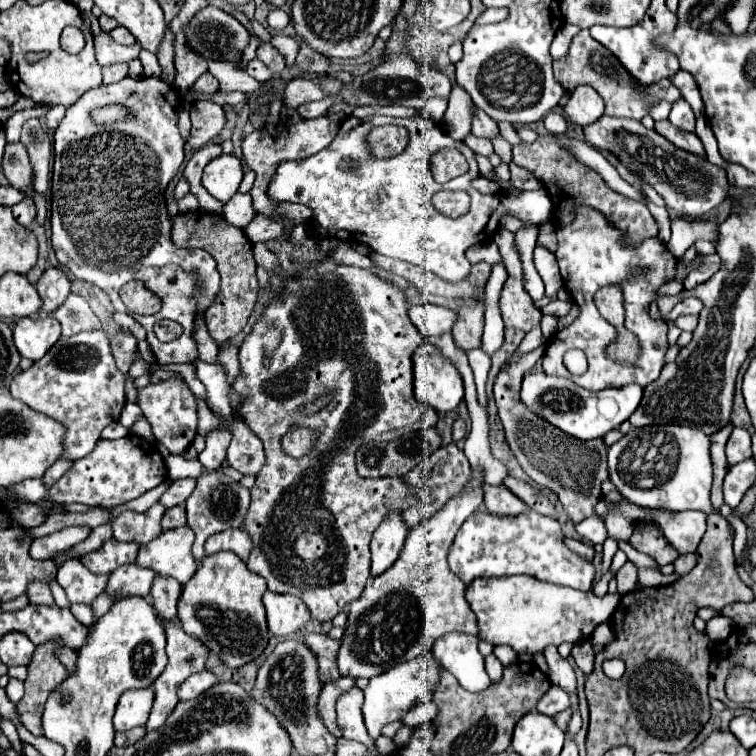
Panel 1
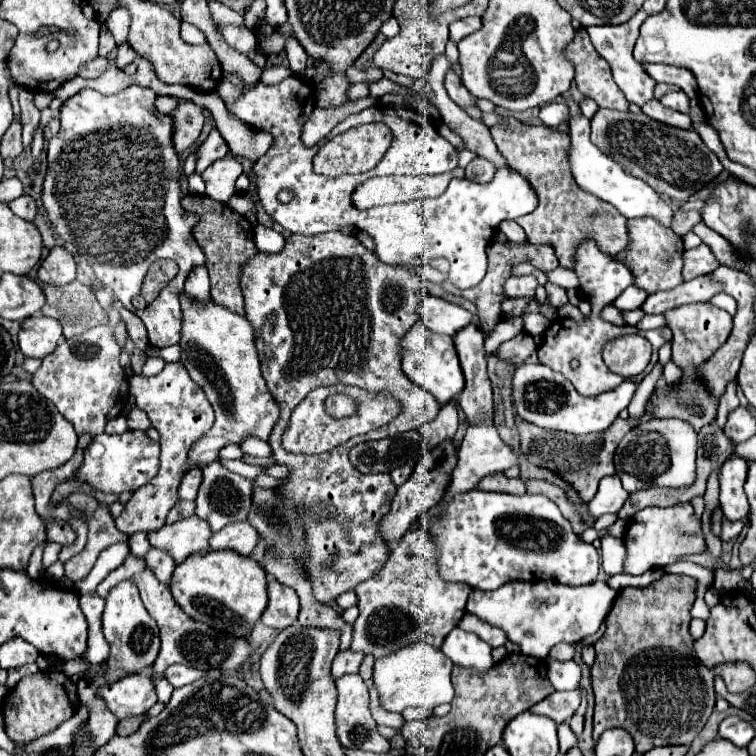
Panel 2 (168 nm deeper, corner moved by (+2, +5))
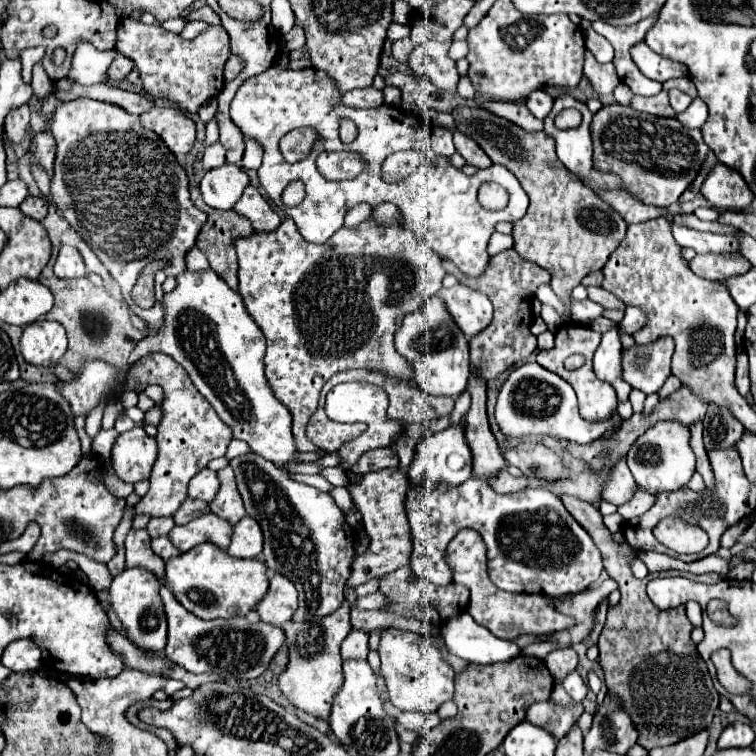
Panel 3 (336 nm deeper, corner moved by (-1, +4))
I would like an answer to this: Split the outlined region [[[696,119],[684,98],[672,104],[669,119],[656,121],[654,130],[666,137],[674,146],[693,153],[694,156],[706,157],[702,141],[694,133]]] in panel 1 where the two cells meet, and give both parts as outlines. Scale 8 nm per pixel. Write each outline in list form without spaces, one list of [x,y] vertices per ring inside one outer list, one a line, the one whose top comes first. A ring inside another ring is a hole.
[[[684,98],[672,104],[669,120],[671,125],[674,125],[678,130],[682,129],[685,132],[694,132],[695,130],[696,119],[694,113]]]
[[[669,119],[656,121],[654,130],[666,137],[674,146],[693,153],[694,156],[706,157],[702,141],[700,141],[696,133],[685,132],[682,129],[678,130],[674,125],[671,125]]]

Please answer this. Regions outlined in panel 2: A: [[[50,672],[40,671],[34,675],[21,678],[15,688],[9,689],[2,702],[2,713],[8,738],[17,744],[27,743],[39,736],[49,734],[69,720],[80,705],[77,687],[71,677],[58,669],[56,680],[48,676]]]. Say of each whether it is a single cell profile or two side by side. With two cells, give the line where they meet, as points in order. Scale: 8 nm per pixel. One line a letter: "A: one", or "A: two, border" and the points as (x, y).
A: one

